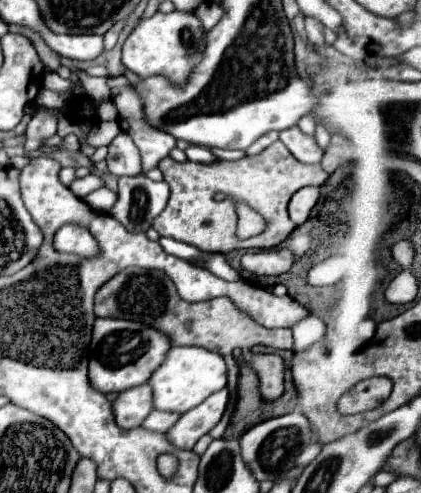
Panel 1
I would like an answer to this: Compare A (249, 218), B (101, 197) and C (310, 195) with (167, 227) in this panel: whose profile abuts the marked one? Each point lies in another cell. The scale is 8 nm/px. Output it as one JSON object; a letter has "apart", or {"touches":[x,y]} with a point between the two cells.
{"A":{"touches":[237,220]},"B":"apart","C":{"touches":[291,197]}}

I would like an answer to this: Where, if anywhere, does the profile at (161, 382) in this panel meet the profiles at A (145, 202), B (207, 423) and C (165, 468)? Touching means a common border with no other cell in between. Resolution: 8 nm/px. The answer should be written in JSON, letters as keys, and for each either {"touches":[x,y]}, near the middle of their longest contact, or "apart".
{"A":"apart","B":{"touches":[203,400]},"C":"apart"}

